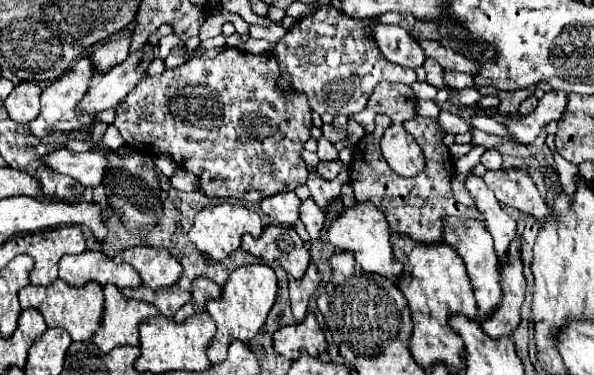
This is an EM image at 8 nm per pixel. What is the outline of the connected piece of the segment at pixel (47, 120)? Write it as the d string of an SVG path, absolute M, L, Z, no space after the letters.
M79 59L61 79L57 79L53 85L49 85L43 93L41 93L41 113L35 121L29 123L29 129L35 137L45 137L49 133L55 133L55 131L71 131L71 129L79 129L83 125L89 125L93 123L95 117L89 117L89 115L77 115L75 113L75 107L77 103L81 101L81 97L85 95L85 91L89 89L89 79L93 77L93 69L91 65L87 63L87 59Z

